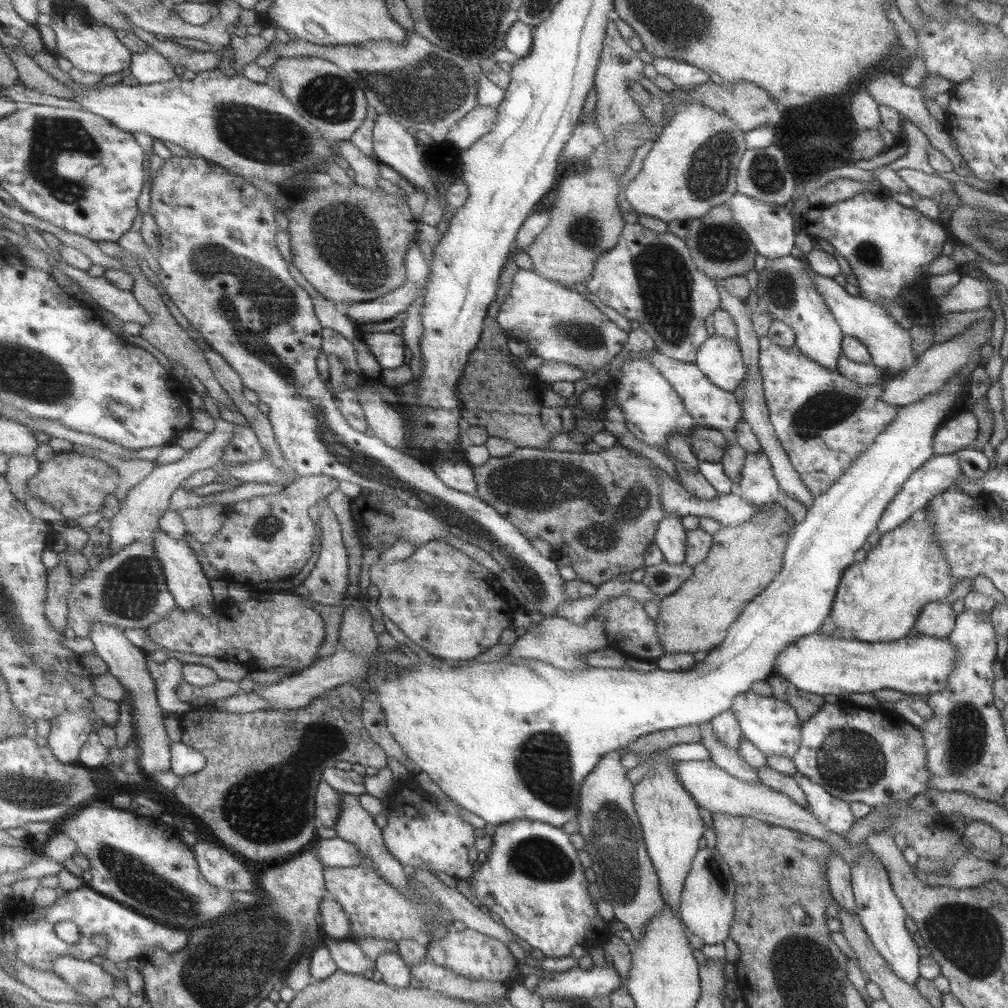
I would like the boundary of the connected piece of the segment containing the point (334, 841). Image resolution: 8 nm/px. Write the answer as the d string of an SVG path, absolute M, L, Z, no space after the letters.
M337 835L337 837L328 839L318 839L318 844L315 852L317 852L319 860L325 864L325 867L355 867L363 865L365 862L363 852L353 842L341 838L341 836Z

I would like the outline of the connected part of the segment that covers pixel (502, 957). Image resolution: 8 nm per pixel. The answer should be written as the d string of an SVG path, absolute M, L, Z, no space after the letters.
M451 926L449 932L441 939L429 946L429 956L433 957L436 964L445 966L472 980L496 980L508 982L512 973L517 970L519 960L511 954L505 942L479 932L477 929L467 927L460 931Z

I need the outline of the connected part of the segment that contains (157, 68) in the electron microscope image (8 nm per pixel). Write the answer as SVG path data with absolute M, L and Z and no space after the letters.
M151 46L146 52L134 54L132 66L129 69L130 74L135 75L141 85L178 78L173 64Z

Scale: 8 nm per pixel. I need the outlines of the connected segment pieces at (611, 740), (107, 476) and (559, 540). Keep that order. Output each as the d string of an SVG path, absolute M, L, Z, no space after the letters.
M973 349L971 351L971 359L967 361L965 367L961 367L949 381L945 381L945 385L937 391L931 391L927 395L923 395L921 399L917 399L915 403L901 407L897 411L895 418L891 419L891 423L887 423L887 427L875 437L875 441L871 445L867 446L865 451L859 453L856 458L851 462L851 465L837 478L827 490L822 494L815 497L813 503L806 511L803 521L798 524L794 524L793 531L789 534L787 545L784 550L783 564L781 565L780 572L774 576L774 579L762 590L760 594L757 594L745 607L729 626L723 642L718 644L715 649L709 650L702 661L697 661L688 670L661 670L655 669L651 672L645 672L643 669L639 669L639 666L635 670L631 668L595 668L589 667L589 669L581 669L581 671L565 671L551 665L551 663L545 663L543 661L535 659L523 659L521 662L511 662L501 658L499 661L492 663L475 663L470 666L453 666L450 662L441 662L438 666L431 666L429 663L419 661L413 665L413 669L405 669L398 664L397 672L390 672L387 669L387 679L380 681L374 679L376 683L376 694L379 694L379 700L381 700L381 706L387 714L387 726L389 726L389 732L395 736L395 741L404 749L404 752L408 757L416 763L421 771L425 771L430 778L439 786L439 788L447 794L455 803L461 807L469 810L470 812L480 816L486 822L499 826L501 823L525 820L547 822L553 826L563 828L563 825L579 820L579 789L582 782L594 770L599 760L603 757L603 754L607 752L618 751L626 745L636 741L638 736L643 736L648 733L655 733L656 731L667 730L667 728L677 728L678 726L687 726L688 724L700 725L701 723L709 723L714 716L731 708L733 699L737 694L744 693L750 690L751 683L757 681L765 681L767 677L773 674L773 665L775 665L775 657L779 654L779 651L787 644L799 639L808 634L817 633L821 624L827 620L828 615L831 613L831 606L833 605L835 594L837 593L837 586L843 574L843 570L846 570L848 566L854 563L854 556L856 550L861 549L863 543L866 542L867 536L876 532L876 525L879 521L879 517L883 513L883 510L887 507L889 502L895 497L895 494L901 489L901 486L907 481L907 478L915 471L918 470L929 458L933 457L933 434L937 430L937 426L945 420L947 412L953 408L953 402L955 398L961 394L961 388L965 384L965 378L970 376L972 370L980 365L979 362L979 350Z
M65 451L54 454L47 463L42 463L41 472L29 482L28 490L57 508L71 523L81 516L101 511L107 495L115 492L119 482L120 475L113 466L97 460L97 457Z
M619 444L602 449L600 452L559 452L554 449L537 449L531 447L518 447L513 454L505 457L495 457L490 459L484 466L474 468L476 480L478 483L477 497L488 504L491 504L500 514L513 522L519 528L519 531L527 539L542 539L552 546L553 550L561 552L571 560L571 564L579 574L579 580L589 582L593 585L601 585L602 582L615 578L617 574L633 572L637 568L644 566L643 554L648 547L654 542L654 533L657 524L663 518L663 510L660 502L660 485L661 480L656 476L656 470L650 468L650 462L641 458L639 454Z

